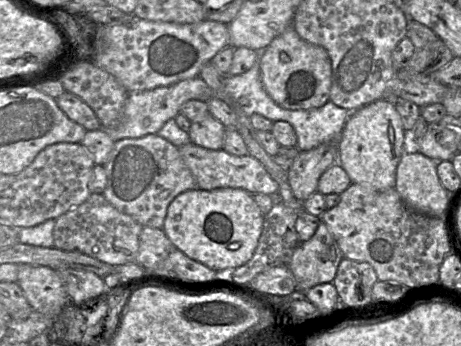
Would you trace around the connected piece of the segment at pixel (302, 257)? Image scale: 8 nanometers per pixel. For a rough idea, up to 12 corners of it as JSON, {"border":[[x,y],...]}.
{"border":[[320,221],[287,266],[296,294],[332,283],[343,259]]}

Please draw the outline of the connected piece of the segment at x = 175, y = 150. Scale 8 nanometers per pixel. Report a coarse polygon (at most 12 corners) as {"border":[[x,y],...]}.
{"border":[[157,134],[114,142],[102,196],[162,229],[199,189],[179,148]]}

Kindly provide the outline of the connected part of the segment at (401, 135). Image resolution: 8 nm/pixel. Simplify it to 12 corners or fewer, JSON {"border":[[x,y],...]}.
{"border":[[393,100],[350,112],[338,161],[352,183],[395,188],[408,150]]}

